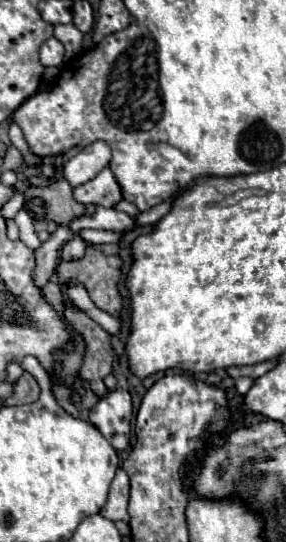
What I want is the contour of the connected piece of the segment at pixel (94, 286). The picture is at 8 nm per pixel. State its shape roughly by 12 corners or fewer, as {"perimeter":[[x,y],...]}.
{"perimeter":[[89,245],[83,259],[57,265],[59,283],[83,285],[99,309],[119,319],[119,255]]}

